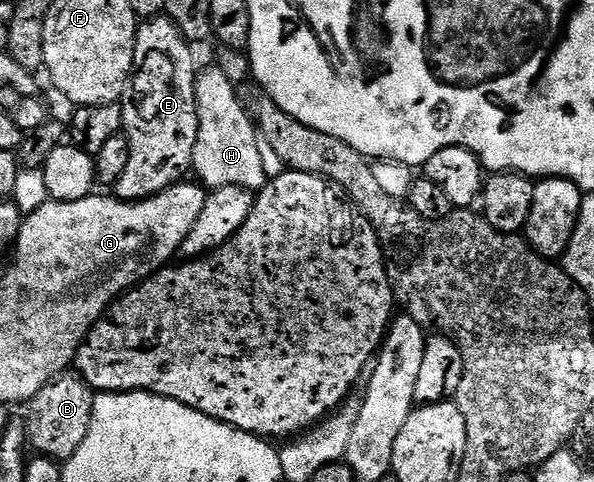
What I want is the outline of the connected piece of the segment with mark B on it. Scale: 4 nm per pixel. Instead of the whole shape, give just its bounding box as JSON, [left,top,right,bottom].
[24,372,96,464]

